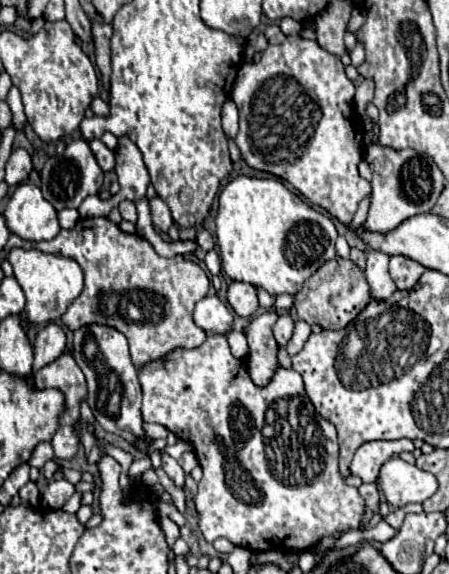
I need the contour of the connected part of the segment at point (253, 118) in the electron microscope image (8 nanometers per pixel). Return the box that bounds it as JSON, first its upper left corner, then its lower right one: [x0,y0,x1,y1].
[230,37,372,225]

